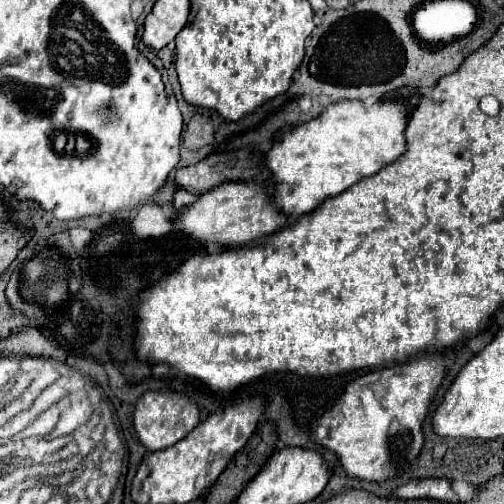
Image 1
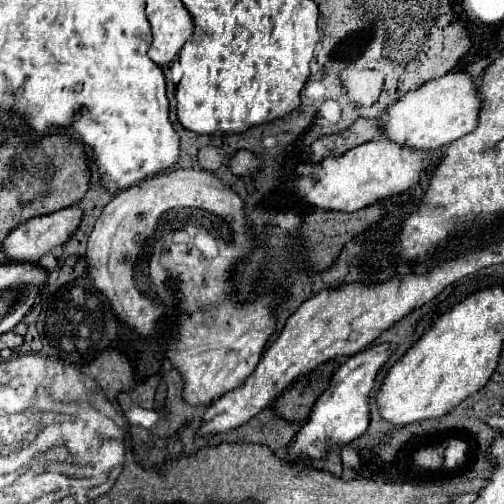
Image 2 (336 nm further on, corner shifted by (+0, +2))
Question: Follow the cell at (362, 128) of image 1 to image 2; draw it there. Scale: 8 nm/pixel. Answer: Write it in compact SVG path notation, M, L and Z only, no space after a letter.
M449 72L445 76L433 78L389 106L387 120L381 120L383 136L397 144L407 144L409 148L443 148L475 130L483 104L477 90L479 84L469 72Z

